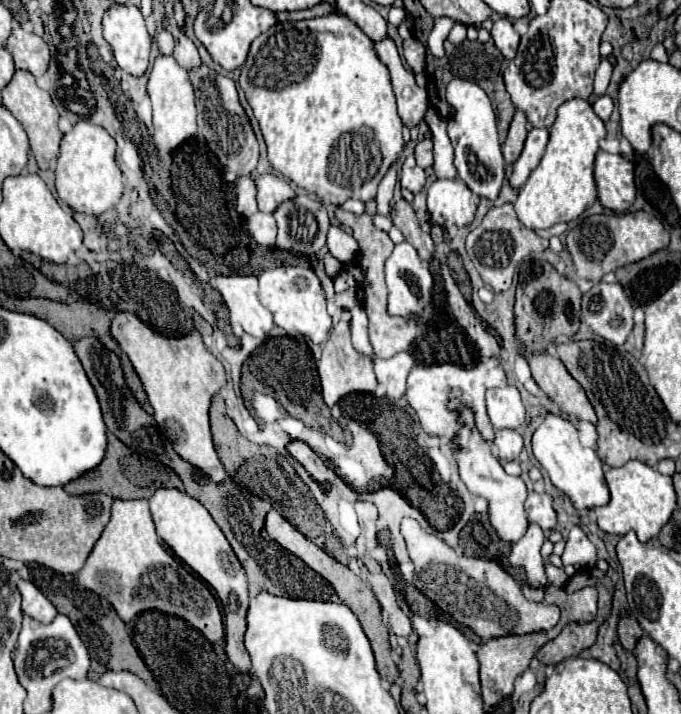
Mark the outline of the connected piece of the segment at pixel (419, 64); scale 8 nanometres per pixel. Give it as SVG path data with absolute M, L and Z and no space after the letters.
M406 38L404 42L402 42L402 58L404 58L404 62L406 62L406 66L414 72L414 74L420 74L420 72L424 72L424 68L426 68L426 48L424 48L424 44L420 42L420 40L416 40L416 38Z

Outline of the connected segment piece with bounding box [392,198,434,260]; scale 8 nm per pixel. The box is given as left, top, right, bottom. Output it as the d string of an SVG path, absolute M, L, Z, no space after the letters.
M400 198L392 210L392 220L394 220L394 226L398 226L402 230L406 242L410 242L418 250L418 256L422 260L430 260L434 254L434 242L430 242L428 236L424 236L424 232L420 230L412 204L408 204L404 198Z

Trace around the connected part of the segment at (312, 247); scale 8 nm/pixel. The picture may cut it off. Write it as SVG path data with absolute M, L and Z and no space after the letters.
M296 196L294 200L288 200L278 206L274 212L274 218L278 222L278 238L276 246L288 252L304 254L304 256L314 256L320 248L326 246L326 234L330 228L330 218L326 208L316 200L314 196Z

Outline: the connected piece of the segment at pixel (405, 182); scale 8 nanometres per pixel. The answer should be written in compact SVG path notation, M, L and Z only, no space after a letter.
M408 156L404 160L400 170L400 184L402 188L408 188L412 194L418 194L424 188L426 176L424 176L424 170L414 162L414 156Z

